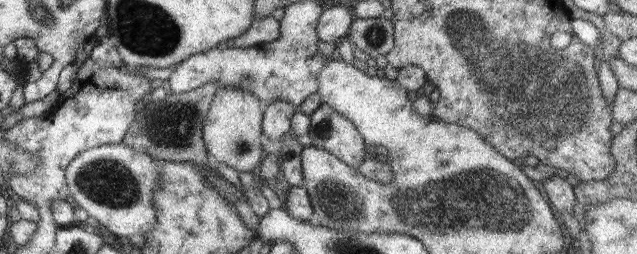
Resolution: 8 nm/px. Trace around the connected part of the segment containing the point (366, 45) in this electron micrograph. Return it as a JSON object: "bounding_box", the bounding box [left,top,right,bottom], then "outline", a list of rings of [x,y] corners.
{"bounding_box":[345,16,393,60],"outline":[[[380,16],[353,21],[345,37],[353,47],[367,53],[372,60],[385,55],[393,47],[393,35],[391,21]]]}

